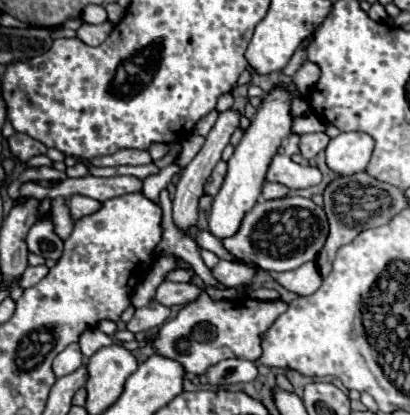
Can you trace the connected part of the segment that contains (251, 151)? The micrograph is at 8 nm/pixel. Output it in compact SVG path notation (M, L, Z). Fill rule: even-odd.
M278 84L274 90L270 90L264 98L260 108L256 110L256 116L252 118L248 130L244 132L240 144L236 146L232 158L228 160L228 174L226 180L216 194L210 210L210 232L216 238L228 238L236 234L244 214L256 204L256 200L262 194L262 186L266 182L266 170L278 152L282 140L290 134L294 116L290 114L290 104L292 104L292 94L288 92L286 84Z

